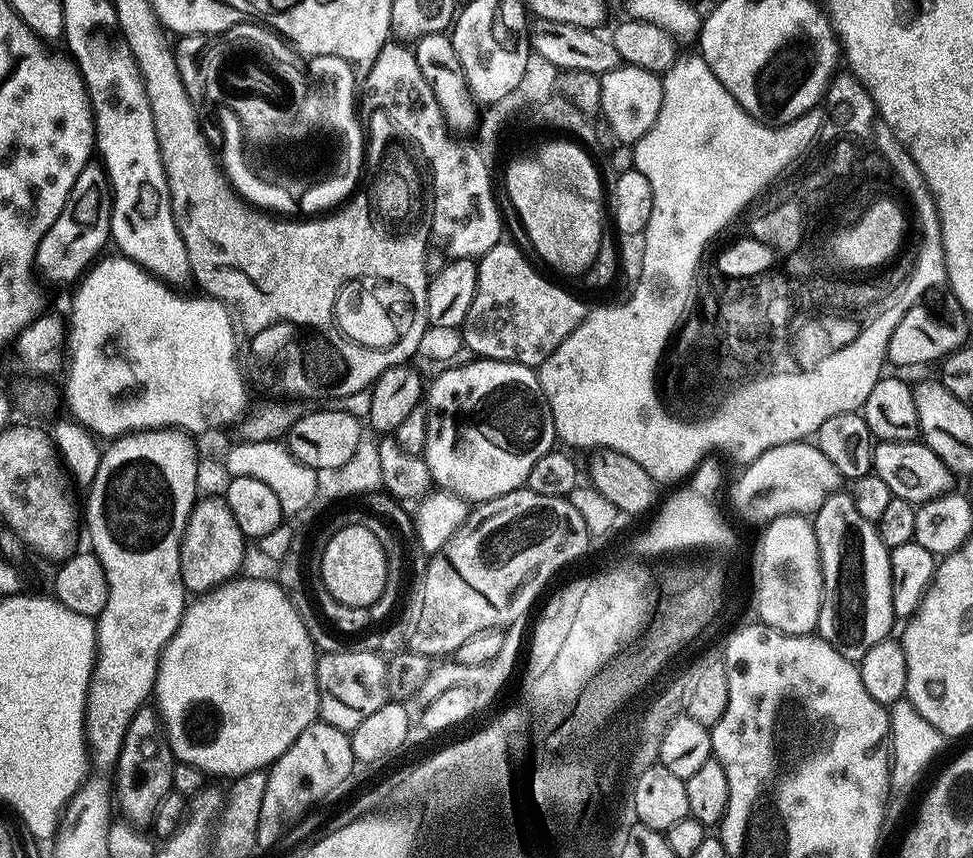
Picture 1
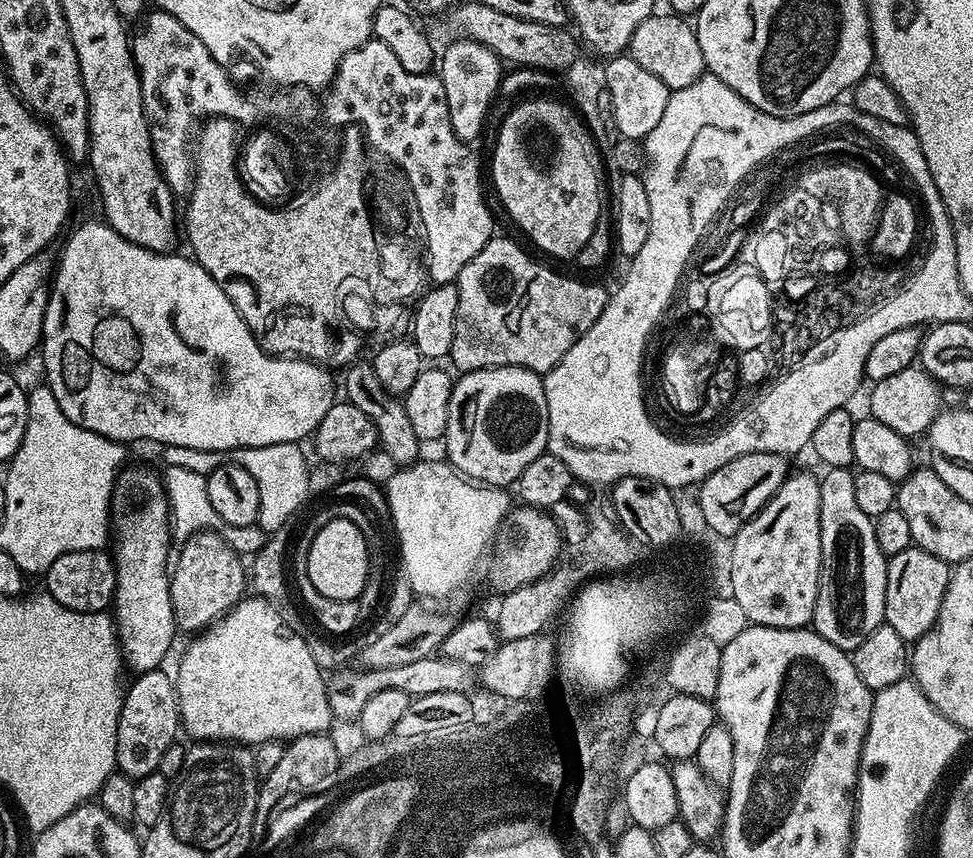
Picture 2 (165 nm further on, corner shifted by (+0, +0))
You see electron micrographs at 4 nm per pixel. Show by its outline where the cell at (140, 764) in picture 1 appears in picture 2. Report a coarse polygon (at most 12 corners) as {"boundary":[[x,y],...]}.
{"boundary":[[142,672],[122,696],[117,769],[157,771],[181,727],[175,679]]}

